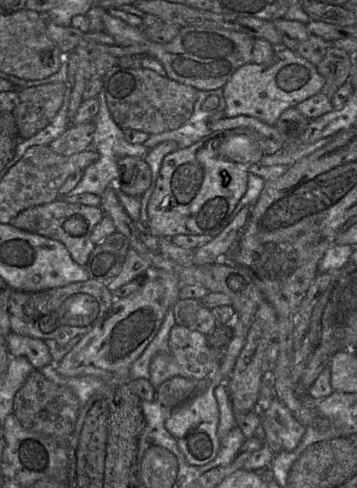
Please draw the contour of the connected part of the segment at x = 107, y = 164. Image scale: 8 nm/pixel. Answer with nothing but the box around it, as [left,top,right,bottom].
[69,86,151,196]

